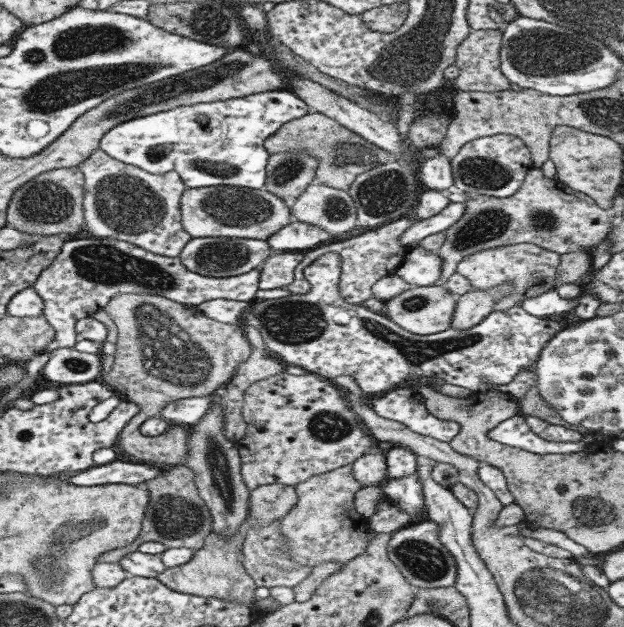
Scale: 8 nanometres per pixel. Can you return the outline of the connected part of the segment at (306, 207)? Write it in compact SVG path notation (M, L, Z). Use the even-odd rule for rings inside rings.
M313 182L290 204L293 221L318 225L333 235L357 227L357 211L347 191Z

